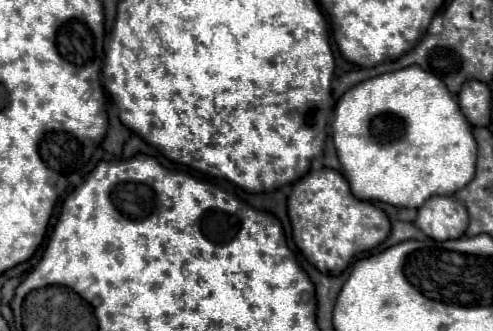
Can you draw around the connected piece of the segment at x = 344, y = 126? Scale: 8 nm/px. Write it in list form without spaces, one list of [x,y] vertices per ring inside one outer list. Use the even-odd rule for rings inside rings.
[[[416,64],[352,86],[334,108],[332,132],[342,172],[352,194],[360,200],[386,202],[398,208],[420,208],[430,196],[452,196],[464,188],[476,170],[476,140],[472,136],[472,126],[444,82],[416,68]]]

